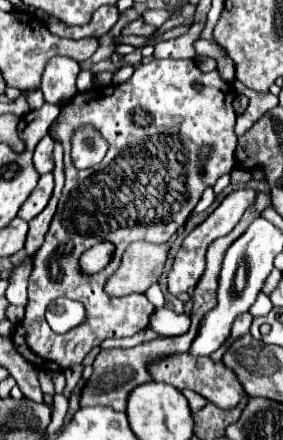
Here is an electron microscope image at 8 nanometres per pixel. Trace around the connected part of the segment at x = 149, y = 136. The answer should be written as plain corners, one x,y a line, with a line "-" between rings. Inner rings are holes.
154,59
152,63
138,67
126,83
94,87
86,93
78,93
72,99
72,103
68,103
68,111
64,111
64,119
52,125
52,129
56,131
58,139
64,145
66,185
64,185
52,227
48,229
48,235
40,251
36,251
34,269
28,281
26,315
18,325
24,333
28,349
38,357
38,363
42,363
46,369
64,371
74,365
80,365
84,357
94,347
98,347
104,339
132,337
148,327
154,307
122,307
122,299
118,305
116,299
104,293
102,285
118,269
122,253
132,241
148,241
148,243
170,241
172,235
176,235
176,231
186,223
188,215
194,211
196,203
202,197
202,191
208,185
214,185
220,175
228,173
236,165
236,145
238,145
238,137
234,135
236,111
226,109
226,97
230,91
232,91
232,85
226,85
222,75
216,69
210,73
202,73
192,59
178,59
178,61
-
194,81
200,81
204,89
196,91
192,87
-
78,105
84,105
80,111
80,125
94,125
102,133
102,137
108,141
108,153
102,159
102,165
98,171
78,171
70,159
70,137
78,129
-
204,147
210,149
206,157
200,155
-
102,241
110,241
116,247
110,263
94,275
82,273
80,255
-
58,297
76,299
86,309
84,323
80,323
78,327
62,335
56,335
44,319
44,311
48,303

